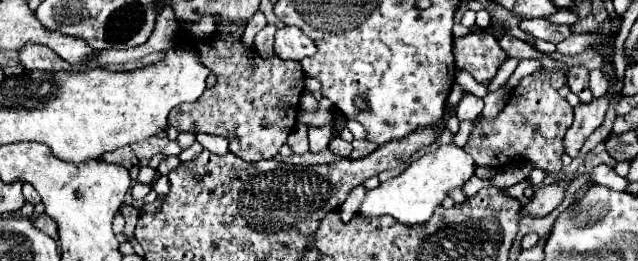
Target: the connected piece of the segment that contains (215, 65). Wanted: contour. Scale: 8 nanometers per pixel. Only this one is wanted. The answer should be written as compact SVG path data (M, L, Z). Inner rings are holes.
M214 33L210 39L190 41L192 45L198 45L202 63L216 75L218 83L212 89L206 89L196 103L174 107L168 125L174 125L180 131L222 135L230 141L230 151L234 155L254 163L272 159L296 127L304 71L296 61L280 61L278 57L272 57L270 61L262 59L254 49L240 43L240 35L242 33Z

